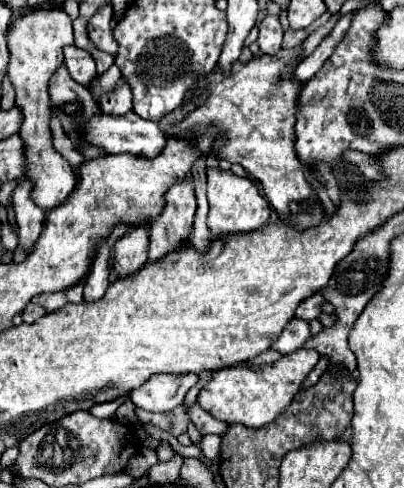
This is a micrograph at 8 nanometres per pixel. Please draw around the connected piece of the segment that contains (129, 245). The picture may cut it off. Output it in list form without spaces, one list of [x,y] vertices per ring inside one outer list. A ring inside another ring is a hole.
[[[145,225],[131,227],[123,237],[115,241],[113,269],[119,273],[119,277],[131,275],[147,263],[147,241],[149,229]]]

